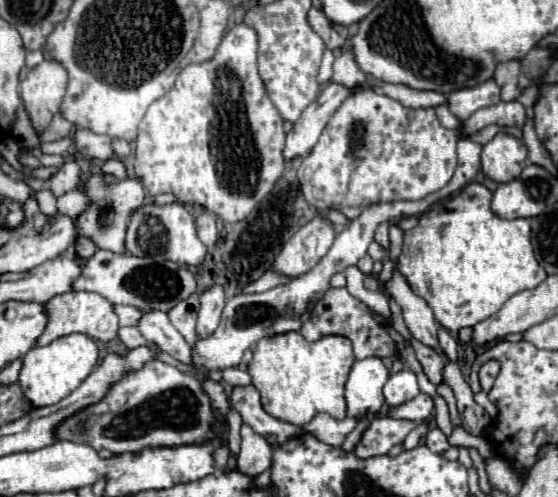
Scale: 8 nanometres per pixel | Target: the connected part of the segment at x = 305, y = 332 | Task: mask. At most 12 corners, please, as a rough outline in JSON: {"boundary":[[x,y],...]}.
{"boundary":[[346,287],[328,289],[300,333],[348,337],[356,359],[396,357],[396,343]]}

